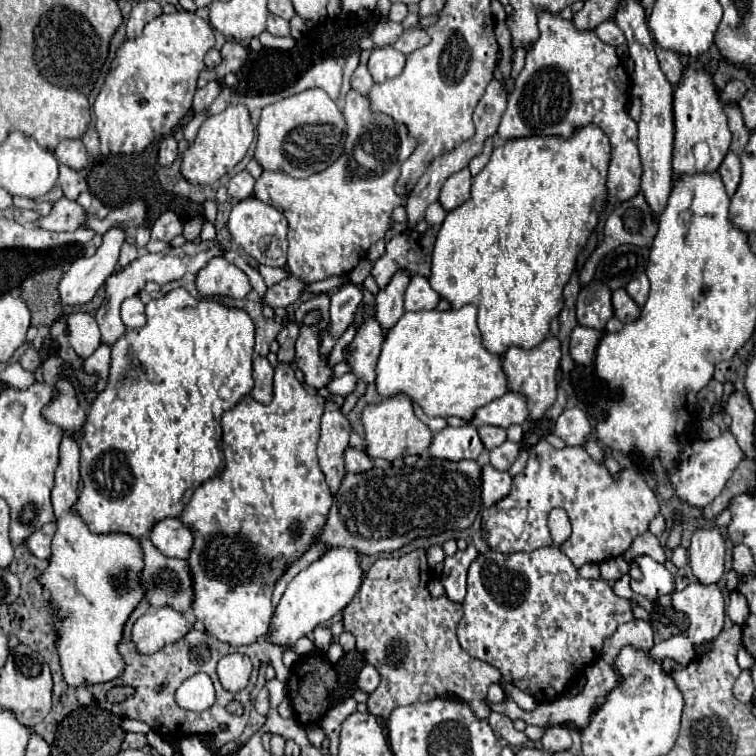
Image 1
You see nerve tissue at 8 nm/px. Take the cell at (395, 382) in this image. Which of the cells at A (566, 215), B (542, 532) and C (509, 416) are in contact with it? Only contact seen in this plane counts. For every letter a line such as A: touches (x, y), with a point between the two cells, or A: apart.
A: touches (478, 328)
B: apart
C: touches (487, 403)

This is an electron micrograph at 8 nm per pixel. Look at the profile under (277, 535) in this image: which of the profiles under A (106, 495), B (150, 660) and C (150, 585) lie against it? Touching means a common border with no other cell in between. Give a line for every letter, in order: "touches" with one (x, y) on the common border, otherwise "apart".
A: touches (222, 453)
B: touches (229, 643)
C: touches (191, 584)

